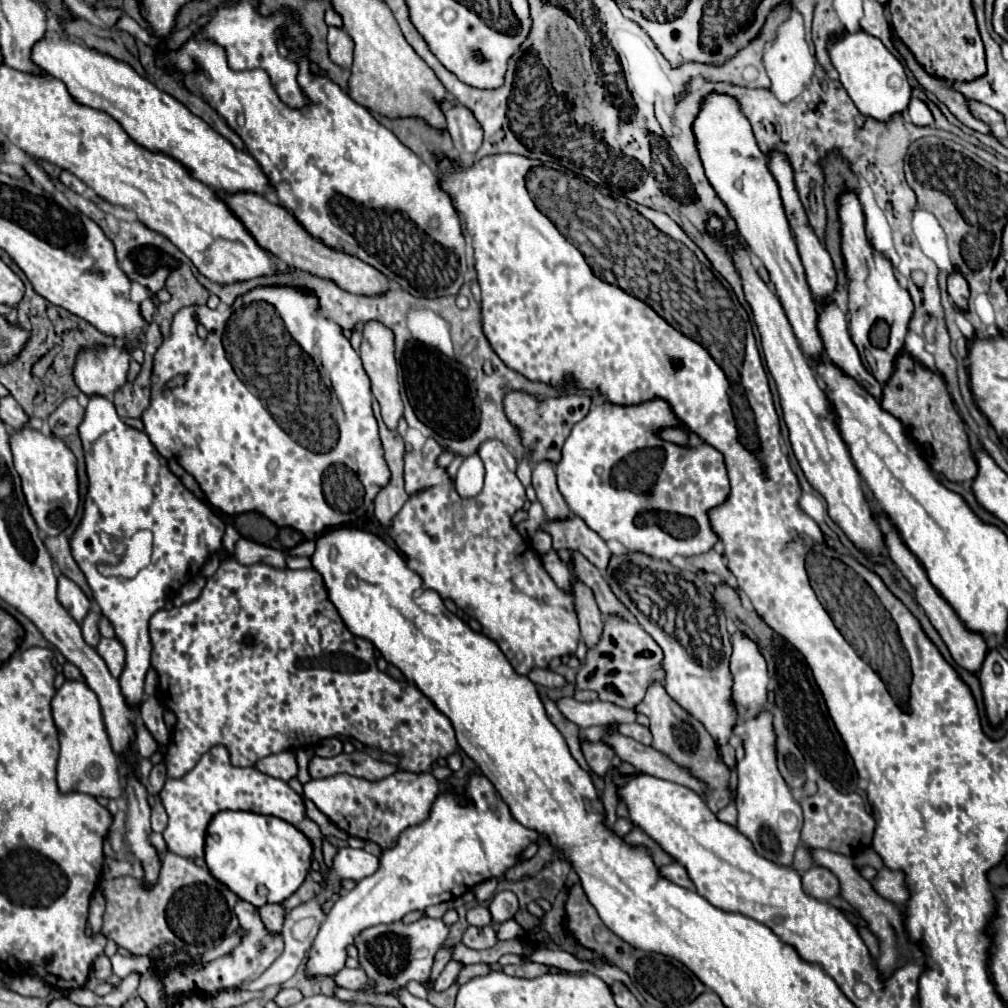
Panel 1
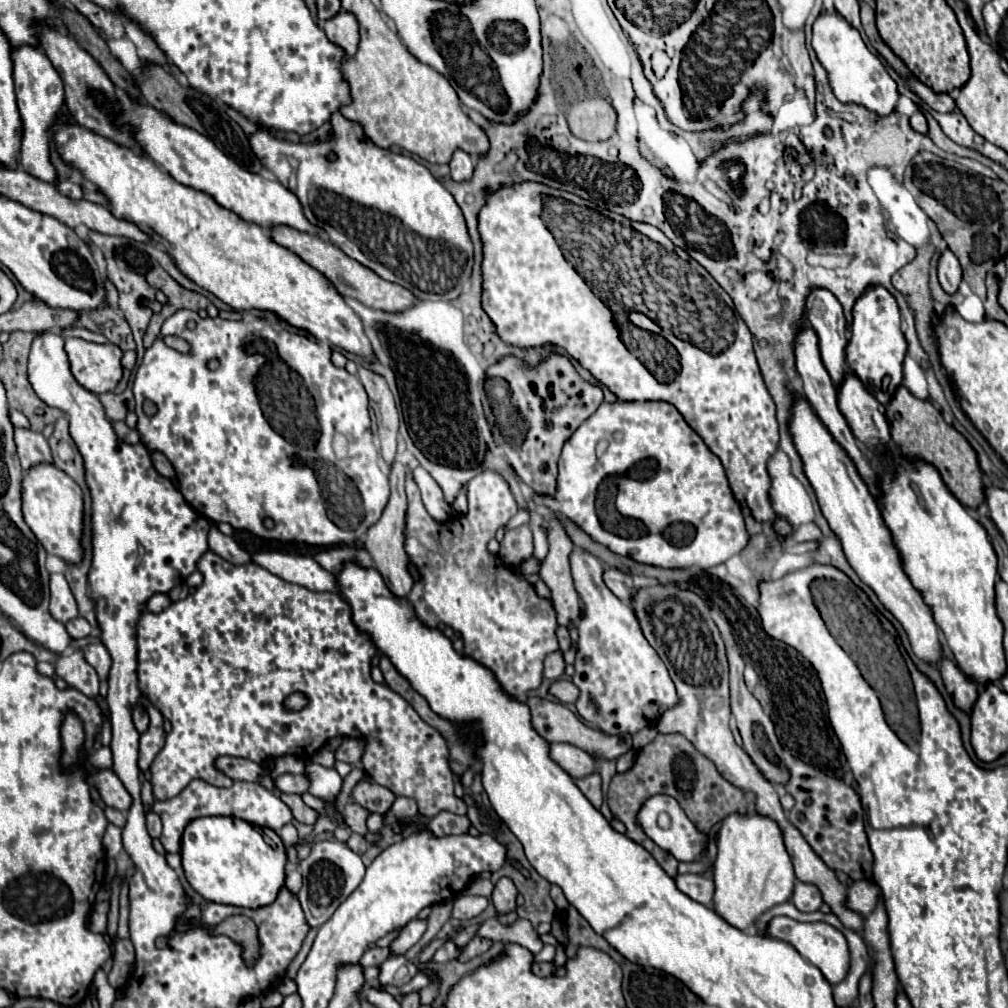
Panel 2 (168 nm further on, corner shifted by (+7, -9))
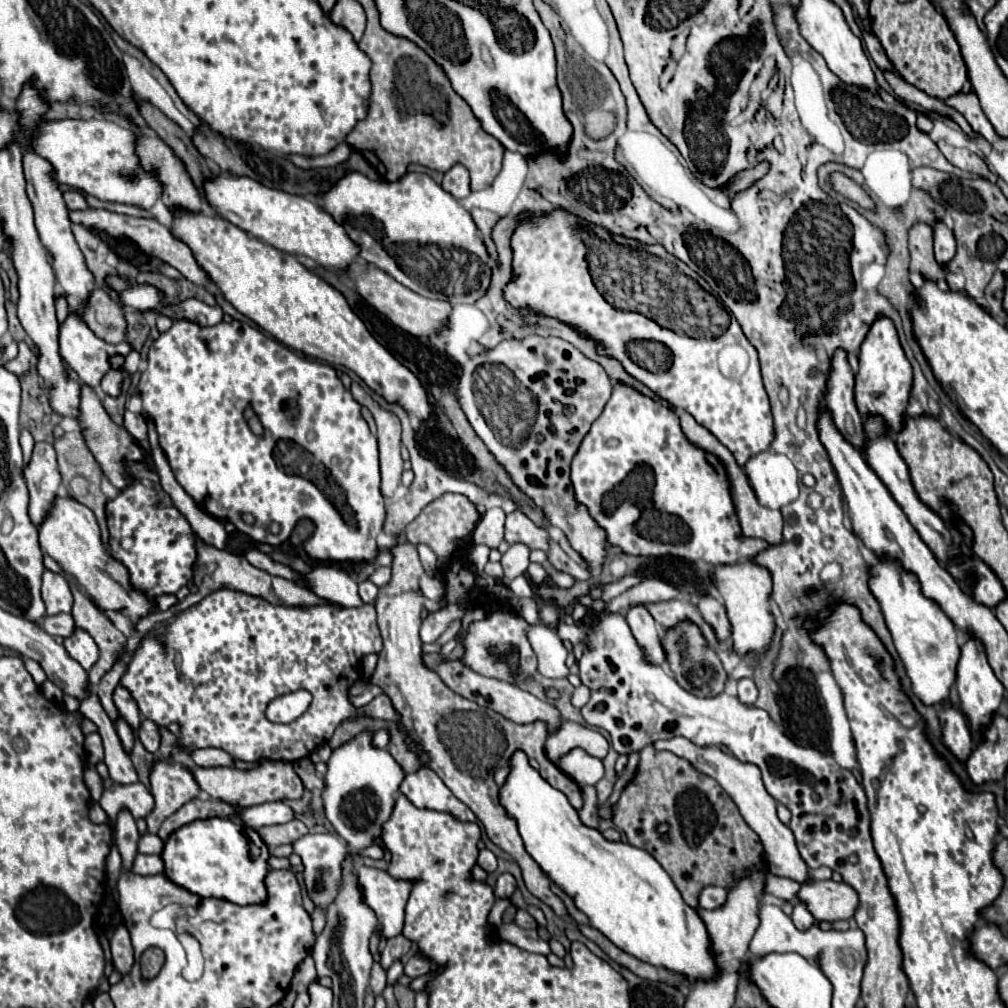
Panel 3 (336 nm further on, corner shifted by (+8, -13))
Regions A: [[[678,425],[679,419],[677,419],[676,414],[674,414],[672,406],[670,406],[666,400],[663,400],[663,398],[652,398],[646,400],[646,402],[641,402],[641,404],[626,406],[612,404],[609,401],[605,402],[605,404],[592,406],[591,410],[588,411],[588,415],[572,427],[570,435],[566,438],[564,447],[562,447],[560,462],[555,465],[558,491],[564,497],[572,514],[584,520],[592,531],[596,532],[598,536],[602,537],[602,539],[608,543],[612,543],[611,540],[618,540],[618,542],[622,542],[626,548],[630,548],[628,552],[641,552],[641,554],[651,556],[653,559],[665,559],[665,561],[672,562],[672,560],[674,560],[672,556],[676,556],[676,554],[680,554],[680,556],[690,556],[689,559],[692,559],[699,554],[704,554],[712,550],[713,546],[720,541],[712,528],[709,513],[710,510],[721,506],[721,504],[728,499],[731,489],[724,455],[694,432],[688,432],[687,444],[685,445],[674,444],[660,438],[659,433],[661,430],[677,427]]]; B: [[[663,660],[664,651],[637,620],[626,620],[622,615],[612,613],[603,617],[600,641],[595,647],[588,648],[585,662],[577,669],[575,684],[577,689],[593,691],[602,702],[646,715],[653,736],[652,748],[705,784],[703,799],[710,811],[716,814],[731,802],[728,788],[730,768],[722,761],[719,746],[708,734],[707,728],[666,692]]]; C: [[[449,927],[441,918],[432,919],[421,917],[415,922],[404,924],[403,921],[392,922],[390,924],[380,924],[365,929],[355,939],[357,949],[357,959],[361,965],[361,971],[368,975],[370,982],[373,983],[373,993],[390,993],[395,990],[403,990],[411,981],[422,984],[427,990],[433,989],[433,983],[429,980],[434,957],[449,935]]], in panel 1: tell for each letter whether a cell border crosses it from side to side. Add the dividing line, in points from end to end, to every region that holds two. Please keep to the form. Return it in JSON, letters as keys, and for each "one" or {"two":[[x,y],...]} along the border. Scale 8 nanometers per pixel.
{"A":"one","B":{"two":[[663,684],[653,682],[644,692],[643,698],[635,709]]},"C":"one"}

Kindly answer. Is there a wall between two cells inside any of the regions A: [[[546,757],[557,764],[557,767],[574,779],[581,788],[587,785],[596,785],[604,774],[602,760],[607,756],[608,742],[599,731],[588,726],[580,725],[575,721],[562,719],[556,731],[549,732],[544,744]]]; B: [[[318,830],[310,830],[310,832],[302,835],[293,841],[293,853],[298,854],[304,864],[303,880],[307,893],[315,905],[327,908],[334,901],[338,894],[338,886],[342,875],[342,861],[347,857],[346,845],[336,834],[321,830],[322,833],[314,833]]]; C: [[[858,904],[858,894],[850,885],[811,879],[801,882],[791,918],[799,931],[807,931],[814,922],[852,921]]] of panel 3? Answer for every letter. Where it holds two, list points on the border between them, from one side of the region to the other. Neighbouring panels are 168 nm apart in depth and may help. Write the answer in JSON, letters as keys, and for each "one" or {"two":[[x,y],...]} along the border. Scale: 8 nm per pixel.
{"A":{"two":[[601,760],[591,756],[582,748],[574,747],[557,764]]},"B":"one","C":{"two":[[796,901],[799,901],[804,906],[815,921]]}}

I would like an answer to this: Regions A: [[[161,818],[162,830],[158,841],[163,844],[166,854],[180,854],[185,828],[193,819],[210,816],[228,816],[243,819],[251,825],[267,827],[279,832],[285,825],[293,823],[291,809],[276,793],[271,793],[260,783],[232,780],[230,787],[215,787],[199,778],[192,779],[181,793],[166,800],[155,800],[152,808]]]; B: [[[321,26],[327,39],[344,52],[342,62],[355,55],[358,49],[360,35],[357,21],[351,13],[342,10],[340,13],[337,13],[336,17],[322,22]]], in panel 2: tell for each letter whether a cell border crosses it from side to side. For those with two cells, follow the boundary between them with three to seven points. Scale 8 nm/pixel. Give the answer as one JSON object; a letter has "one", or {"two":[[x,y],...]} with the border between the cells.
{"A":"one","B":"one"}

